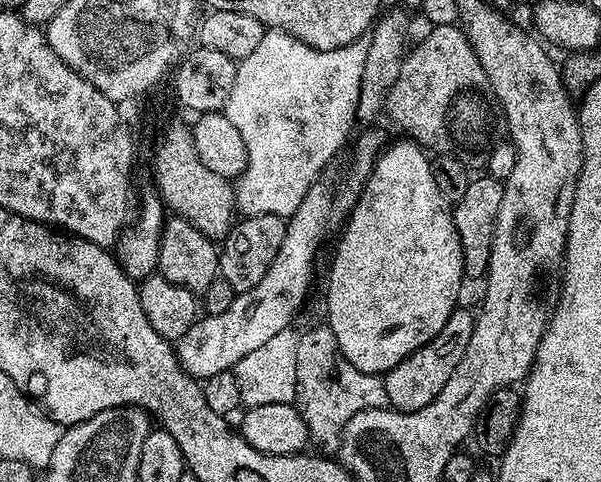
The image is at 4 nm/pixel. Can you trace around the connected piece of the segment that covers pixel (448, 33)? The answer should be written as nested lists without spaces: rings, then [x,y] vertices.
[[[432,26],[430,30],[431,32],[416,47],[414,44],[408,50],[401,77],[393,85],[387,98],[386,114],[391,115],[397,126],[411,131],[410,138],[428,152],[436,156],[453,157],[469,169],[486,168],[493,149],[505,139],[507,117],[503,113],[503,107],[499,104],[497,93],[489,81],[489,73],[485,73],[462,26]]]

